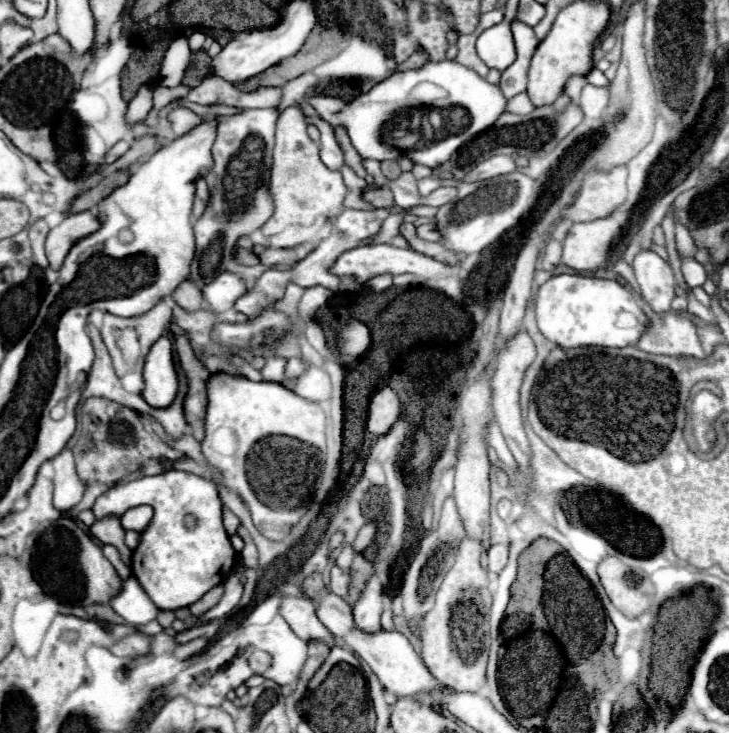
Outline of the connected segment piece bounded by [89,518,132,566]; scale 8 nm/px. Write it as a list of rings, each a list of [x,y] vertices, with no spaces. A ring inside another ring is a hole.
[[[103,518],[103,520],[97,520],[89,530],[104,545],[110,544],[115,546],[119,550],[122,561],[125,563],[129,562],[127,566],[131,566],[132,550],[125,544],[125,530],[119,524],[119,518]]]

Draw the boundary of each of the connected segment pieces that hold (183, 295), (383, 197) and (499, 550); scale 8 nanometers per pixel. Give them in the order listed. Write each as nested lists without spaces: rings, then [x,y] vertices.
[[[185,280],[177,292],[171,294],[171,298],[185,310],[185,312],[197,312],[197,310],[203,310],[205,308],[205,302],[203,302],[203,294],[201,290],[191,282],[191,280]]]
[[[377,186],[377,188],[371,188],[365,192],[365,200],[371,202],[373,206],[377,208],[391,208],[395,202],[393,202],[393,194],[387,186]]]
[[[493,544],[487,550],[487,568],[489,568],[489,572],[501,572],[505,562],[507,562],[507,546]]]

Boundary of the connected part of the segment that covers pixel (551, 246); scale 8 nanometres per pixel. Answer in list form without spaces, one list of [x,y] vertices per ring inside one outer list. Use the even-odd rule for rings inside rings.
[[[549,240],[545,244],[545,254],[543,254],[543,270],[553,270],[557,264],[561,262],[561,242],[557,240]]]

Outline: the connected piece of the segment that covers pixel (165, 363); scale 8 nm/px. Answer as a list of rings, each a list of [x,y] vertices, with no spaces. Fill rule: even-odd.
[[[161,338],[153,344],[145,370],[145,392],[143,398],[153,408],[167,408],[173,404],[177,392],[179,392],[179,378],[173,364],[173,350],[169,338]]]

